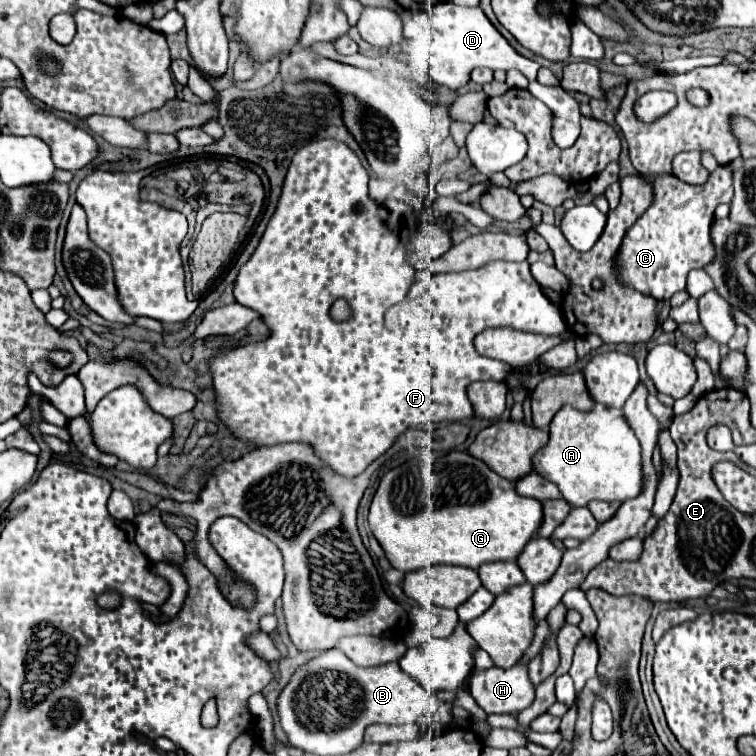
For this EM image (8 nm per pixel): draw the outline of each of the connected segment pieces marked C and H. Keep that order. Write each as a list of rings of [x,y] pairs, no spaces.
[[[718,166],[710,174],[710,180],[700,186],[686,184],[676,176],[648,176],[648,180],[654,180],[654,204],[626,232],[616,256],[616,276],[622,284],[632,286],[642,294],[650,294],[656,300],[670,300],[674,292],[686,290],[686,276],[690,270],[702,268],[714,258],[714,246],[710,244],[710,224],[716,206],[728,202],[728,194],[732,194],[732,174],[728,166]]]
[[[518,662],[508,670],[492,666],[480,672],[472,670],[470,674],[470,694],[478,702],[478,706],[486,710],[486,714],[518,714],[534,702],[534,692],[536,692],[536,686],[528,676],[526,662]]]

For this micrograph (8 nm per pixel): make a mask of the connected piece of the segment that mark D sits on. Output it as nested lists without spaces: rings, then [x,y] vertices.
[[[442,2],[432,8],[430,14],[430,32],[432,32],[432,44],[430,44],[430,78],[444,88],[458,90],[462,88],[470,72],[474,68],[490,68],[490,70],[510,70],[516,68],[532,82],[536,80],[536,72],[540,68],[538,62],[524,58],[518,54],[508,40],[496,30],[496,26],[488,20],[484,10],[480,6],[464,8],[456,6],[452,2]]]

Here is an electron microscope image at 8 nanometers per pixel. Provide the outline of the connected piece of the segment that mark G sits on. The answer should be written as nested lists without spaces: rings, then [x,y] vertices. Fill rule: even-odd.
[[[458,450],[438,456],[428,454],[422,456],[422,460],[410,460],[386,472],[380,480],[368,514],[372,534],[380,542],[390,564],[400,572],[414,572],[432,564],[470,566],[478,570],[486,562],[516,560],[526,542],[536,536],[542,518],[542,504],[538,500],[520,496],[514,482],[492,472],[482,460]]]

